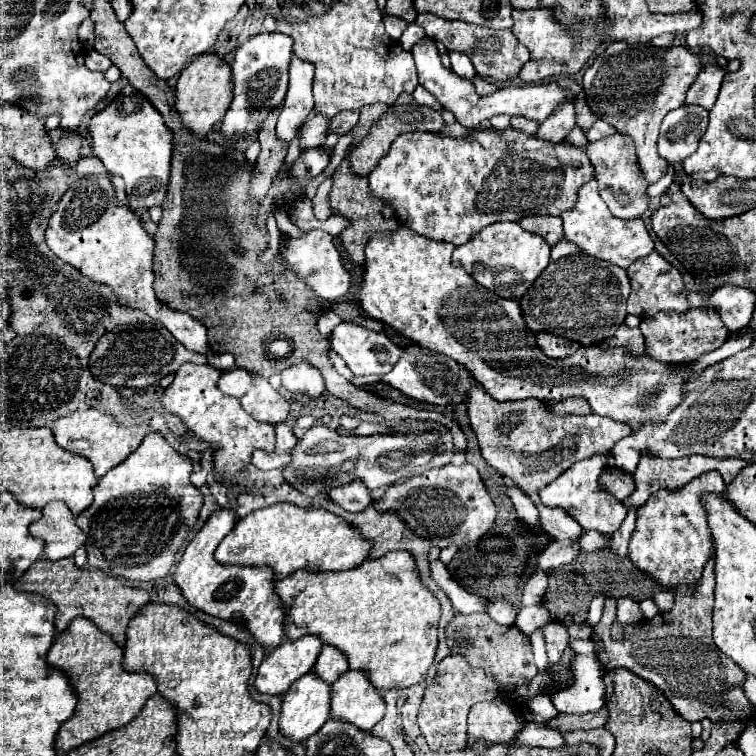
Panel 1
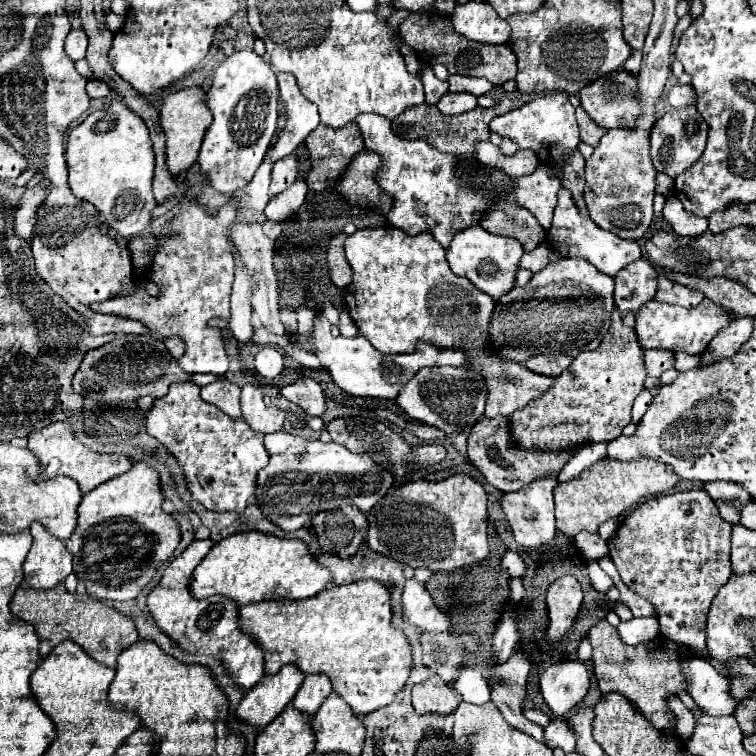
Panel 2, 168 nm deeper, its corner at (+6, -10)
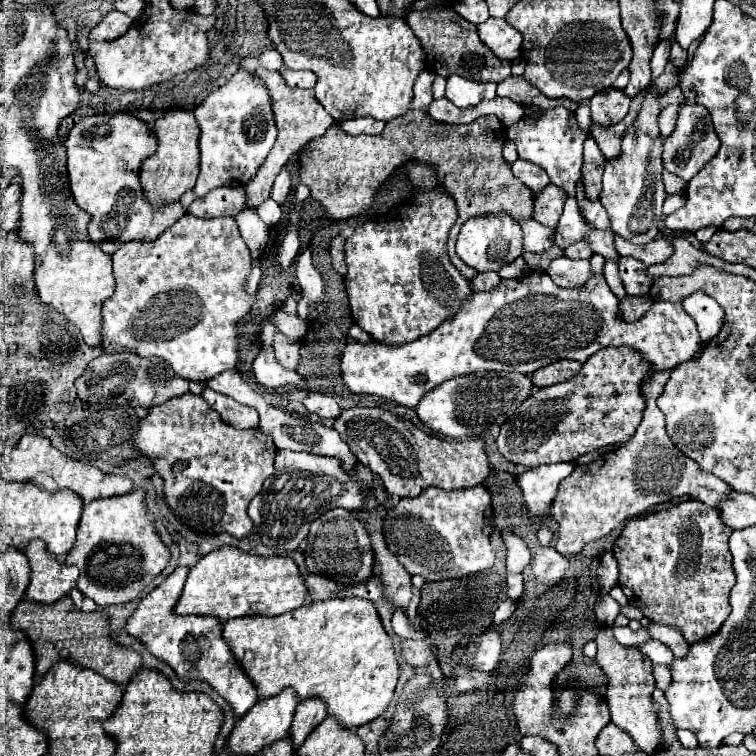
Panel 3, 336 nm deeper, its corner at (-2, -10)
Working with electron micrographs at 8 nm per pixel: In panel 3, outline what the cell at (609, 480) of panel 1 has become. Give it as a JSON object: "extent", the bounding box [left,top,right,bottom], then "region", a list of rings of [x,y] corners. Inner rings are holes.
{"extent":[552,370,734,554],"region":[[[664,370],[644,380],[642,392],[646,394],[648,406],[638,430],[628,440],[628,444],[620,446],[614,452],[600,454],[592,464],[576,464],[574,472],[560,482],[558,494],[552,504],[552,516],[560,526],[554,548],[560,554],[580,552],[582,546],[590,540],[610,534],[624,520],[644,514],[654,504],[662,504],[680,496],[690,496],[716,508],[722,500],[730,496],[730,492],[734,492],[730,484],[718,480],[718,476],[702,472],[666,436],[666,422],[656,406],[656,400],[662,394],[670,374],[672,370]]]}

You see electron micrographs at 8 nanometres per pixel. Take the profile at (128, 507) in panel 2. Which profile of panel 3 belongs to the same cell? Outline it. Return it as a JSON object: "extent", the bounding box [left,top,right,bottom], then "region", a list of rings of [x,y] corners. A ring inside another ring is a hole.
{"extent":[66,488,170,606],"region":[[[134,488],[122,496],[100,498],[84,506],[78,536],[66,554],[66,564],[80,568],[78,590],[98,606],[112,606],[136,600],[148,584],[168,566],[170,548],[160,540],[154,522],[148,520],[146,492]]]}

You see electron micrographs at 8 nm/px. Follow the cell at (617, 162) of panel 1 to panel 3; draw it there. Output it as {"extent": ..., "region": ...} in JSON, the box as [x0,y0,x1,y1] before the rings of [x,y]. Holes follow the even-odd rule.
{"extent":[600,88,666,244],"region":[[[648,88],[636,122],[622,136],[622,152],[606,160],[602,176],[600,202],[610,216],[610,228],[632,244],[648,244],[656,238],[656,224],[662,218],[662,202],[666,198],[662,182],[662,138],[658,128],[660,98],[660,94]]]}

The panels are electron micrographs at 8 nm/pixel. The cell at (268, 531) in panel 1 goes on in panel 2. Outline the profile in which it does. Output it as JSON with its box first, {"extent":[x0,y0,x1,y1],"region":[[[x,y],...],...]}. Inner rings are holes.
{"extent":[190,532,330,606],"region":[[[262,532],[232,534],[206,554],[190,578],[190,594],[198,600],[214,594],[234,600],[238,606],[262,600],[304,600],[316,596],[330,582],[330,570],[322,568],[300,540],[282,540]]]}

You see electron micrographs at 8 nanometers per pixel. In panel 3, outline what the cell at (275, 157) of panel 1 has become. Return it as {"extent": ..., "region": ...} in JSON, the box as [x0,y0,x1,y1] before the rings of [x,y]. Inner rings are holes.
{"extent":[272,332,300,370],"region":[[[278,332],[272,342],[272,348],[274,348],[276,358],[280,360],[280,364],[284,368],[288,368],[288,370],[294,370],[296,368],[298,358],[300,358],[300,341]]]}

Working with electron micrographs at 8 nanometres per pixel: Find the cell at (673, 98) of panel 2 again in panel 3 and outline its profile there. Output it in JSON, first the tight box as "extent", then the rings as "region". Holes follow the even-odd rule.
{"extent":[658,104,678,138],"region":[[[670,104],[670,106],[666,106],[666,108],[660,112],[658,124],[660,124],[660,134],[662,134],[662,138],[666,138],[666,136],[674,130],[676,116],[678,116],[678,104]]]}

